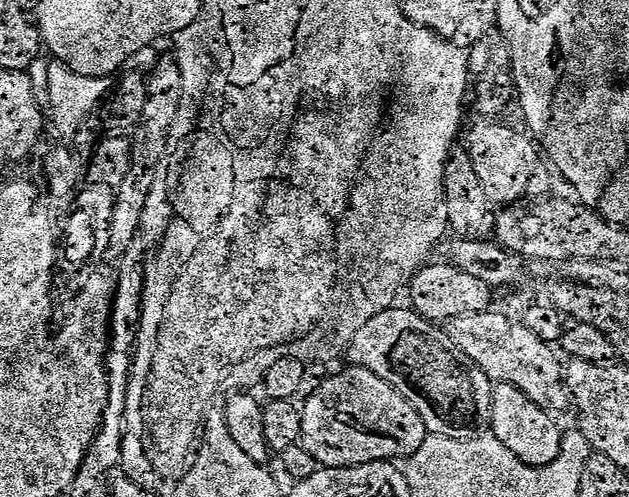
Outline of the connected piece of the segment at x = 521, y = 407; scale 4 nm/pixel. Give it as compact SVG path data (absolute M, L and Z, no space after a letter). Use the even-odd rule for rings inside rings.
M501 383L494 385L489 428L494 437L500 439L512 455L516 455L516 459L537 469L556 460L562 450L564 436L563 430L558 430L557 423L540 406L538 401L528 399L528 395L516 387Z

